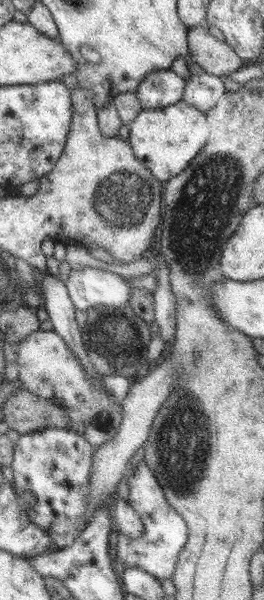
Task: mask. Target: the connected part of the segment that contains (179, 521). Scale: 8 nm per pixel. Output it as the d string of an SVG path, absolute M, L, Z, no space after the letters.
M139 455L135 467L131 467L131 474L126 479L128 503L141 519L143 532L138 538L128 538L118 534L117 544L115 544L117 548L115 560L120 561L125 569L139 568L158 581L171 579L177 563L177 556L188 538L185 520L169 506L169 503L163 497L163 491L157 483L155 475L145 465L142 455Z

